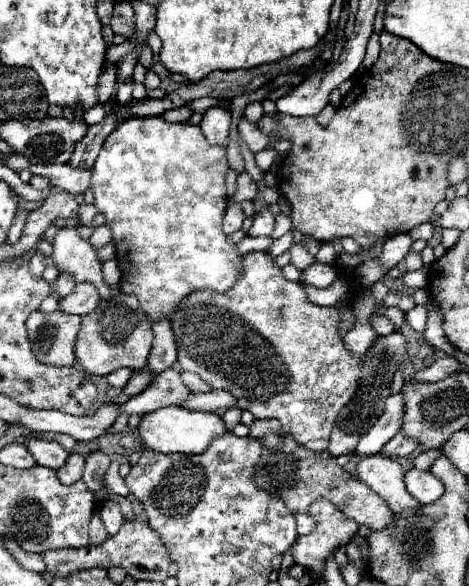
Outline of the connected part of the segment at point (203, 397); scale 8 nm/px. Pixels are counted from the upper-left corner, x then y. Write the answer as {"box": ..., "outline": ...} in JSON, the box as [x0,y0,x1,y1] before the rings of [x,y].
{"box":[184,390,236,412],"outline":[[[212,390],[208,394],[194,394],[192,398],[188,398],[188,402],[184,402],[184,408],[198,408],[198,410],[206,410],[206,412],[224,412],[228,408],[236,408],[236,398],[230,392],[222,392],[222,390]]]}

